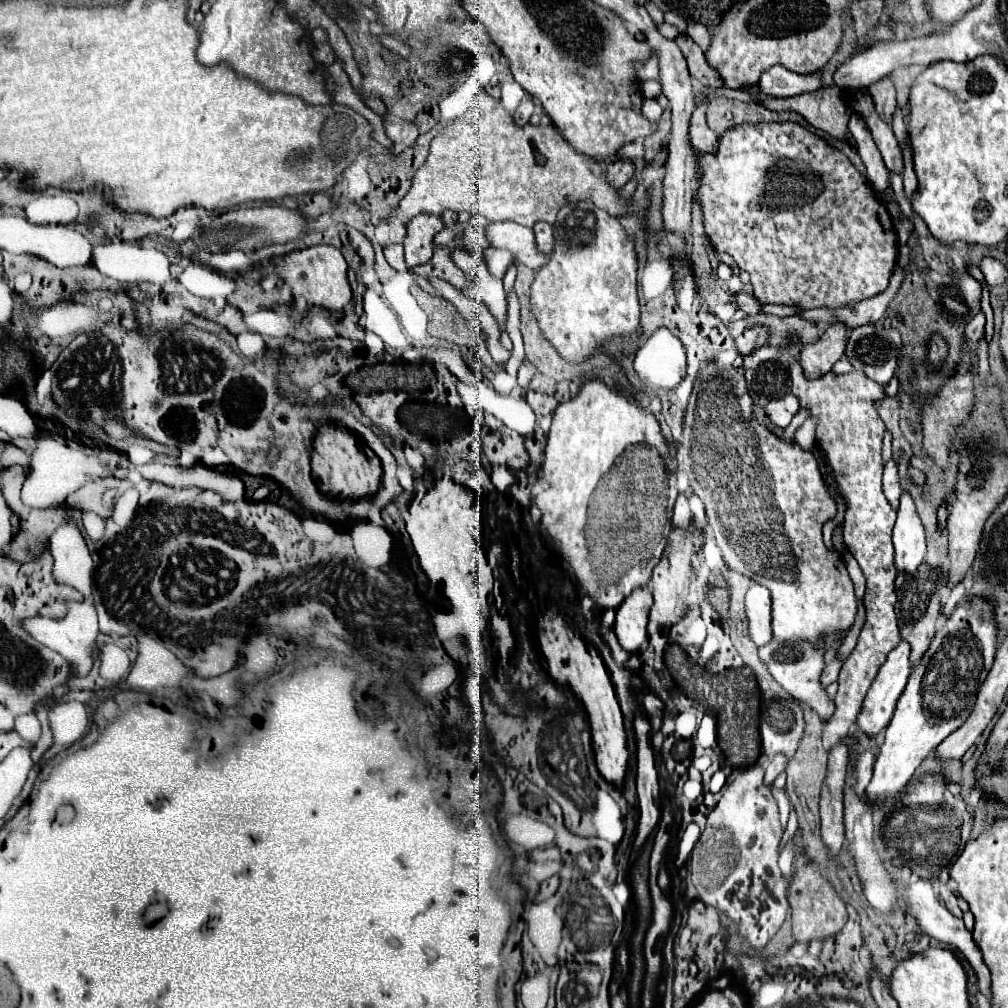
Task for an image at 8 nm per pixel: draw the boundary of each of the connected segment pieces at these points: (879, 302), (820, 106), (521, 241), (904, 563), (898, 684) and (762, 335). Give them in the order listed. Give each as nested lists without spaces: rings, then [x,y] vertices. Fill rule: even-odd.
[[[896,268],[894,274],[890,276],[890,284],[884,292],[880,292],[878,296],[872,296],[872,298],[866,298],[866,300],[860,300],[860,302],[854,302],[854,304],[848,304],[844,308],[838,308],[838,310],[826,310],[826,308],[816,308],[816,310],[802,310],[800,316],[808,322],[818,322],[818,320],[824,320],[828,324],[844,324],[848,330],[854,330],[862,324],[874,324],[874,322],[880,322],[882,316],[884,316],[884,310],[888,306],[888,302],[896,296],[898,292],[898,286],[904,278],[904,270],[902,268]]]
[[[754,84],[754,88],[742,88],[742,92],[754,96],[754,100],[770,110],[776,110],[776,112],[782,112],[782,110],[794,110],[798,114],[802,114],[814,128],[820,128],[824,132],[828,132],[830,136],[842,140],[848,144],[848,118],[852,114],[850,106],[846,104],[846,96],[844,92],[838,88],[838,86],[832,86],[832,88],[824,88],[824,90],[818,90],[818,92],[806,92],[806,94],[800,94],[800,96],[792,96],[792,98],[778,98],[778,96],[768,96],[768,94],[762,94],[760,92],[760,86]]]
[[[492,222],[486,226],[486,238],[490,248],[512,252],[514,262],[520,262],[532,270],[546,264],[548,254],[540,254],[534,244],[534,232],[514,222]]]
[[[904,492],[900,498],[898,520],[894,526],[894,564],[898,574],[910,576],[924,560],[926,554],[926,538],[922,522],[916,514],[916,506],[912,498]]]
[[[900,642],[886,658],[886,662],[882,664],[876,680],[872,682],[866,698],[864,698],[864,704],[862,704],[862,710],[856,718],[856,726],[860,732],[864,732],[866,736],[874,738],[878,736],[892,720],[892,714],[894,714],[894,708],[896,708],[896,702],[900,698],[900,694],[904,692],[904,686],[908,684],[908,676],[912,672],[912,664],[908,660],[908,654],[910,654],[910,646],[906,642]]]
[[[750,328],[744,330],[736,340],[734,340],[738,354],[744,358],[750,352],[762,348],[762,344],[768,344],[768,328]]]

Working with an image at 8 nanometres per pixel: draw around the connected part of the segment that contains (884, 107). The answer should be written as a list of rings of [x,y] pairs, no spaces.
[[[882,78],[876,84],[872,84],[868,88],[872,100],[874,100],[874,108],[878,112],[878,116],[886,122],[892,124],[892,116],[896,112],[896,92],[894,92],[894,82],[890,78]]]

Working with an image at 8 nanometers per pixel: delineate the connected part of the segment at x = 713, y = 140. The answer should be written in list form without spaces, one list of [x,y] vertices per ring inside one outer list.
[[[704,103],[700,108],[694,110],[688,126],[688,140],[694,152],[716,152],[718,148],[718,136],[706,126],[704,114],[706,114],[708,103]]]

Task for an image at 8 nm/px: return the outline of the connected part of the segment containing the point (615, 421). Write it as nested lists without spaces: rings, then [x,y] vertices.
[[[600,380],[586,382],[574,400],[558,404],[552,418],[544,462],[540,468],[540,476],[548,482],[548,488],[534,498],[530,516],[534,522],[538,522],[540,532],[554,542],[570,580],[582,594],[596,600],[600,610],[616,610],[618,604],[622,604],[622,600],[634,592],[634,588],[648,584],[654,566],[662,556],[662,542],[657,544],[657,540],[650,540],[652,544],[640,546],[636,552],[618,552],[618,564],[612,572],[614,578],[608,578],[608,584],[602,584],[588,560],[584,538],[588,500],[596,490],[596,484],[602,480],[602,476],[606,476],[606,472],[610,472],[610,468],[614,468],[626,448],[642,444],[654,450],[668,448],[654,414],[642,410],[636,400],[626,398],[622,392],[606,386]]]

